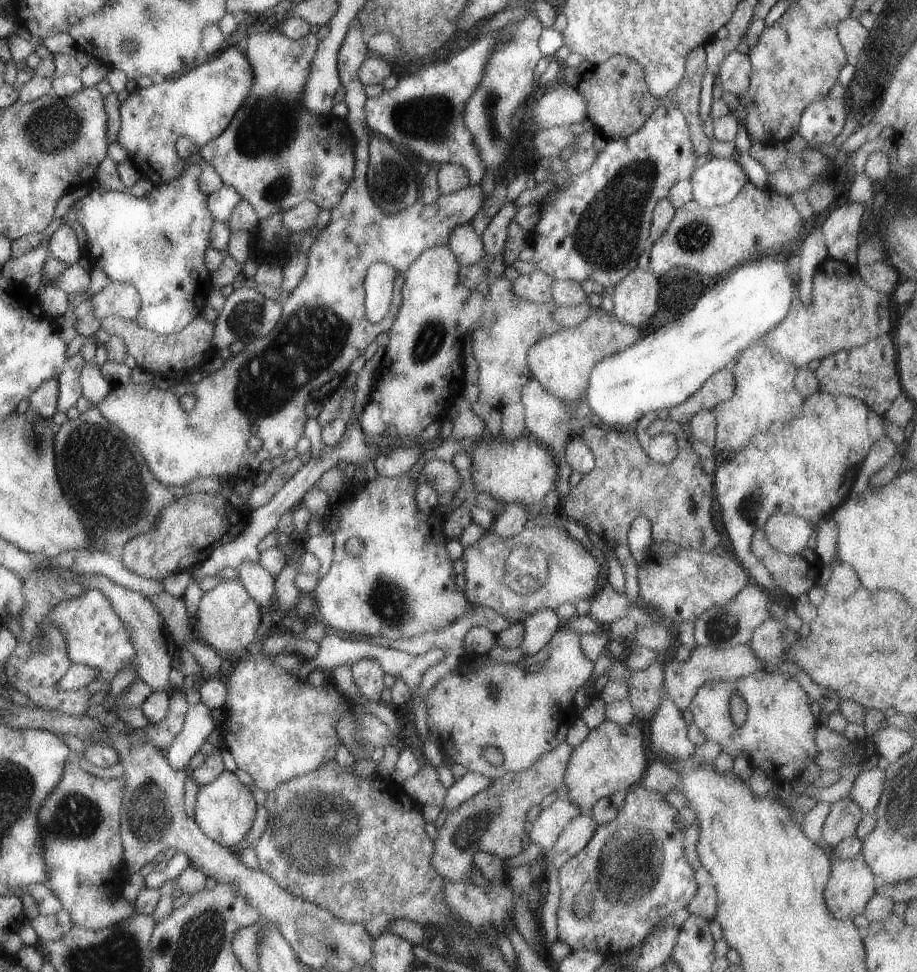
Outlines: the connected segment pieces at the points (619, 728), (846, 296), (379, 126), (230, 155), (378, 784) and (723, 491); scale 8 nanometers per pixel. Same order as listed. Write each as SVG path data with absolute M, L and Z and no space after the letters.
M604 718L595 728L588 731L587 736L579 744L573 747L566 762L562 784L567 787L568 799L576 804L581 812L589 812L590 808L600 798L616 792L627 791L640 783L651 760L649 752L643 746L642 733L639 724L635 720L620 725Z
M829 257L824 259L825 262L820 262L820 264L816 267L815 272L811 274L813 276L813 280L810 282L811 290L809 291L811 302L807 306L803 306L801 304L801 299L797 296L797 278L796 278L796 296L792 301L792 305L788 310L788 313L785 315L785 318L774 326L771 330L768 330L759 340L758 342L760 345L764 346L764 349L768 350L768 353L775 359L775 360L782 360L796 366L796 368L806 366L809 362L813 362L813 360L821 360L824 359L826 356L830 354L835 354L838 350L846 349L846 348L853 348L858 346L863 346L866 342L873 340L877 337L882 337L885 335L889 335L891 330L893 330L893 322L891 321L891 304L892 298L889 297L888 294L879 292L878 290L872 289L870 286L864 285L863 280L860 279L860 276L855 272L854 266L850 266L845 264L844 262L835 262L835 259L831 259Z
M497 29L480 35L473 44L468 43L457 54L449 55L443 62L431 62L419 68L415 74L398 78L391 90L383 89L377 96L369 97L363 105L364 124L372 134L385 137L396 147L404 146L415 152L417 156L427 160L430 165L455 163L462 166L466 172L469 185L479 185L483 176L484 166L480 161L478 150L462 123L462 110L467 99L473 94L476 86L484 75L484 68L489 55L494 49L493 43L504 40L504 30Z
M277 27L262 33L253 28L243 50L252 74L250 89L226 129L198 148L198 153L219 175L222 184L230 186L239 198L251 204L259 221L301 201L314 202L320 210L331 210L339 202L354 171L353 147L356 142L345 118L336 117L331 112L313 116L300 104L300 91L305 86L308 66L318 41L315 34L293 40L281 34Z
M333 760L321 763L311 773L297 775L282 785L276 786L275 790L266 792L264 806L268 812L266 827L261 836L255 841L252 849L255 852L257 868L267 873L269 878L272 878L274 884L281 890L314 904L319 908L328 910L337 920L344 923L359 923L372 939L377 938L377 936L385 932L388 923L392 923L397 919L413 921L418 925L433 926L438 928L439 931L441 929L446 929L447 931L456 930L454 916L448 909L448 906L444 904L442 897L442 876L437 874L435 869L430 865L433 846L432 841L423 831L425 823L421 818L421 806L411 800L392 779L382 778L373 774L368 777L358 778L353 774L352 768L348 770L347 768L340 768L335 760Z
M819 392L804 398L799 415L773 421L764 433L753 435L744 447L730 454L726 462L714 470L715 505L720 508L721 522L737 563L746 570L752 584L766 592L775 585L770 574L750 551L754 530L761 529L767 517L775 513L794 514L809 524L816 524L819 519L831 514L851 494L852 483L871 444L887 434L889 428L887 422L863 401L845 394Z

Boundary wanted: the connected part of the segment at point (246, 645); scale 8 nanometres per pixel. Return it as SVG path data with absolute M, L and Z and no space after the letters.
M237 579L221 581L204 592L197 606L197 622L193 633L223 657L244 652L252 646L260 622L260 612L253 599Z

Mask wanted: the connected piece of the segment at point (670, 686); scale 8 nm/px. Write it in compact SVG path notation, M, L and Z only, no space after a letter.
M748 644L722 649L696 646L684 662L672 659L671 662L663 664L662 688L674 705L680 711L684 711L688 708L695 691L706 682L732 681L763 668L766 668L765 664L751 652Z

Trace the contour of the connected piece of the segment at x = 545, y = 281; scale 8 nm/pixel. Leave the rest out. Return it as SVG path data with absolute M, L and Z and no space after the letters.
M534 269L529 274L519 275L512 282L512 291L517 298L532 303L549 303L552 300L550 286L554 278Z

